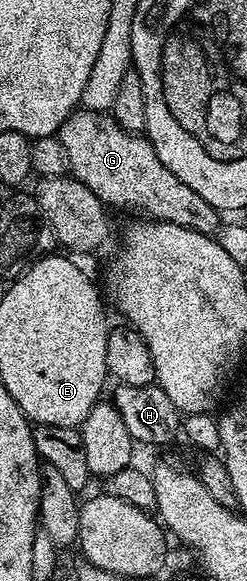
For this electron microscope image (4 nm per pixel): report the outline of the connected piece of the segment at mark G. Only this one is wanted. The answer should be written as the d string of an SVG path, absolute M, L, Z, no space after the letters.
M81 106L69 114L66 122L62 122L58 135L62 150L66 150L71 175L86 185L109 209L129 208L136 212L132 214L139 214L153 222L186 226L207 236L212 236L221 227L222 216L218 209L194 194L194 190L190 190L190 186L178 178L178 174L170 174L170 170L162 166L162 158L158 158L147 135L122 130L122 126L118 126L116 119L108 112L91 112Z

